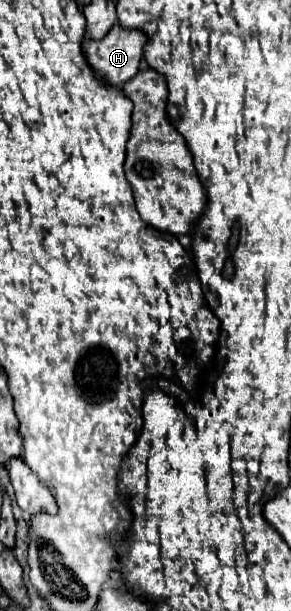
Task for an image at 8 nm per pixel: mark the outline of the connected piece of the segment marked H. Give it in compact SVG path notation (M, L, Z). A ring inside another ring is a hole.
M115 25L103 39L83 41L83 55L91 69L111 87L121 87L139 71L145 35Z

